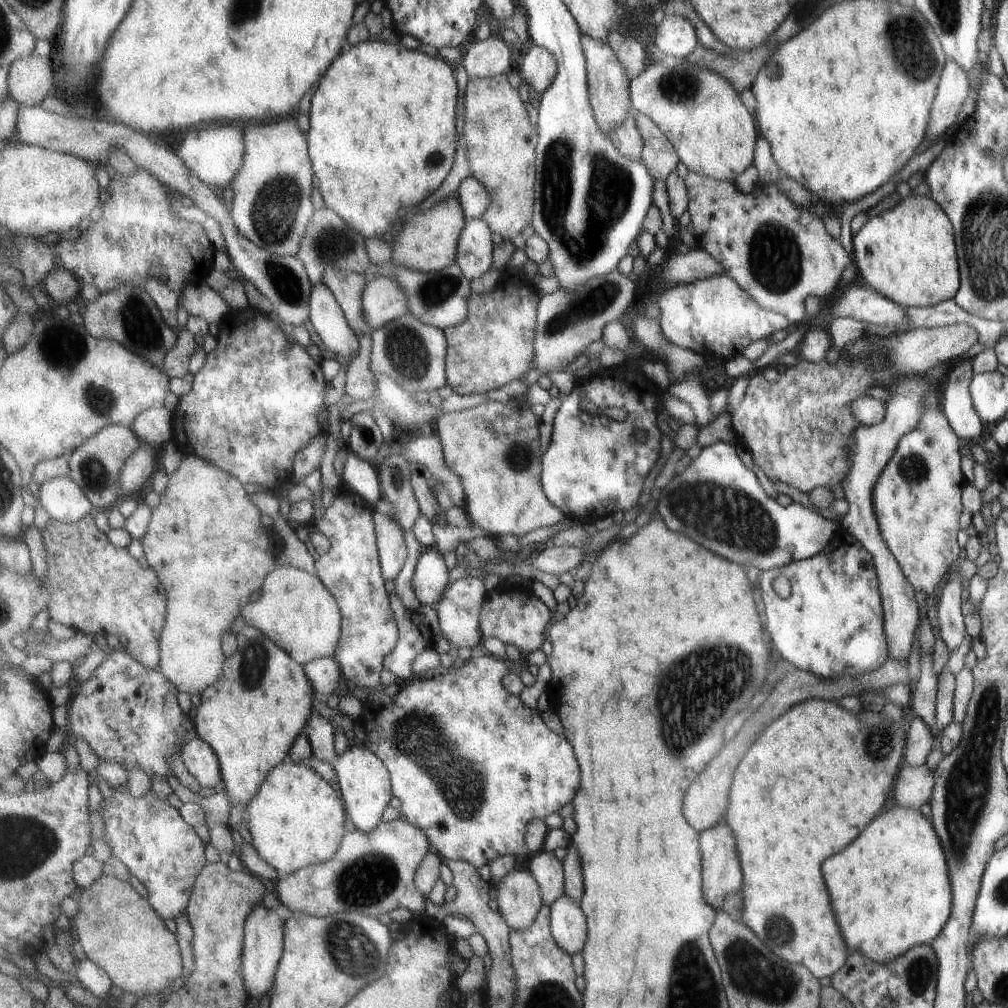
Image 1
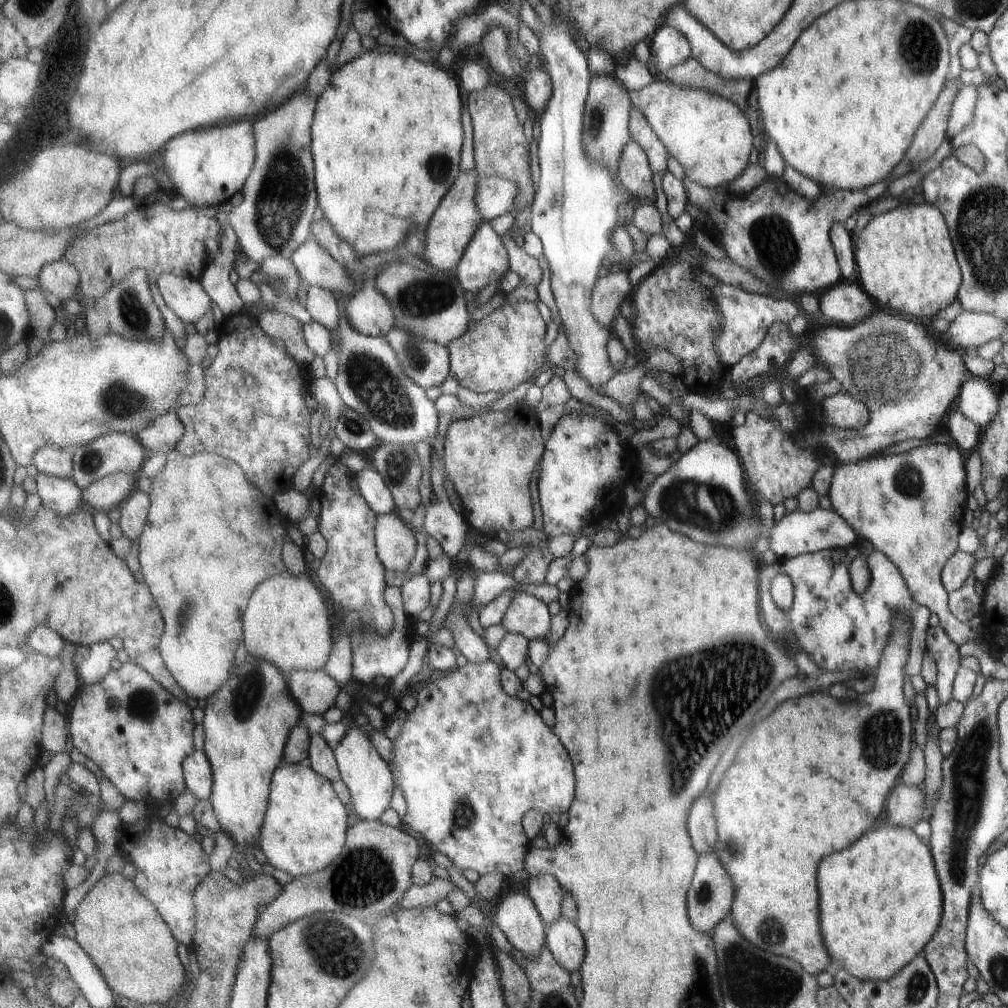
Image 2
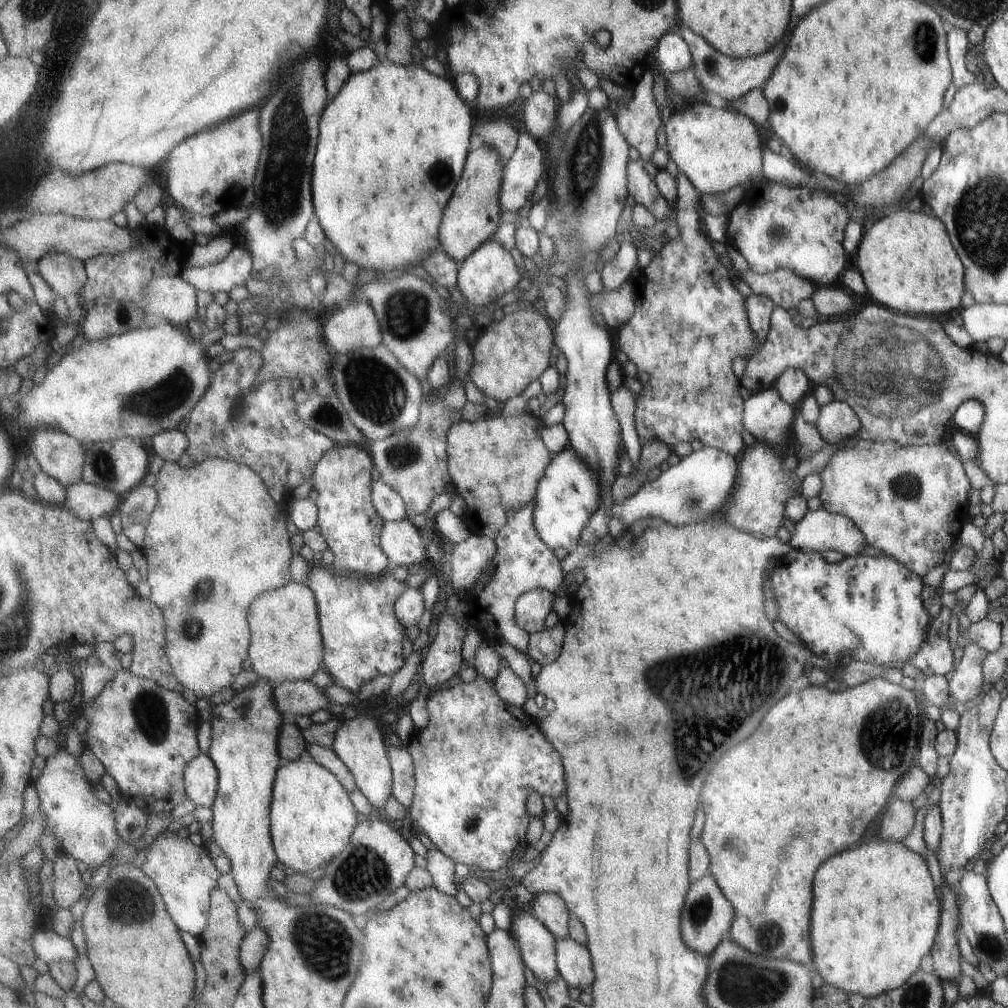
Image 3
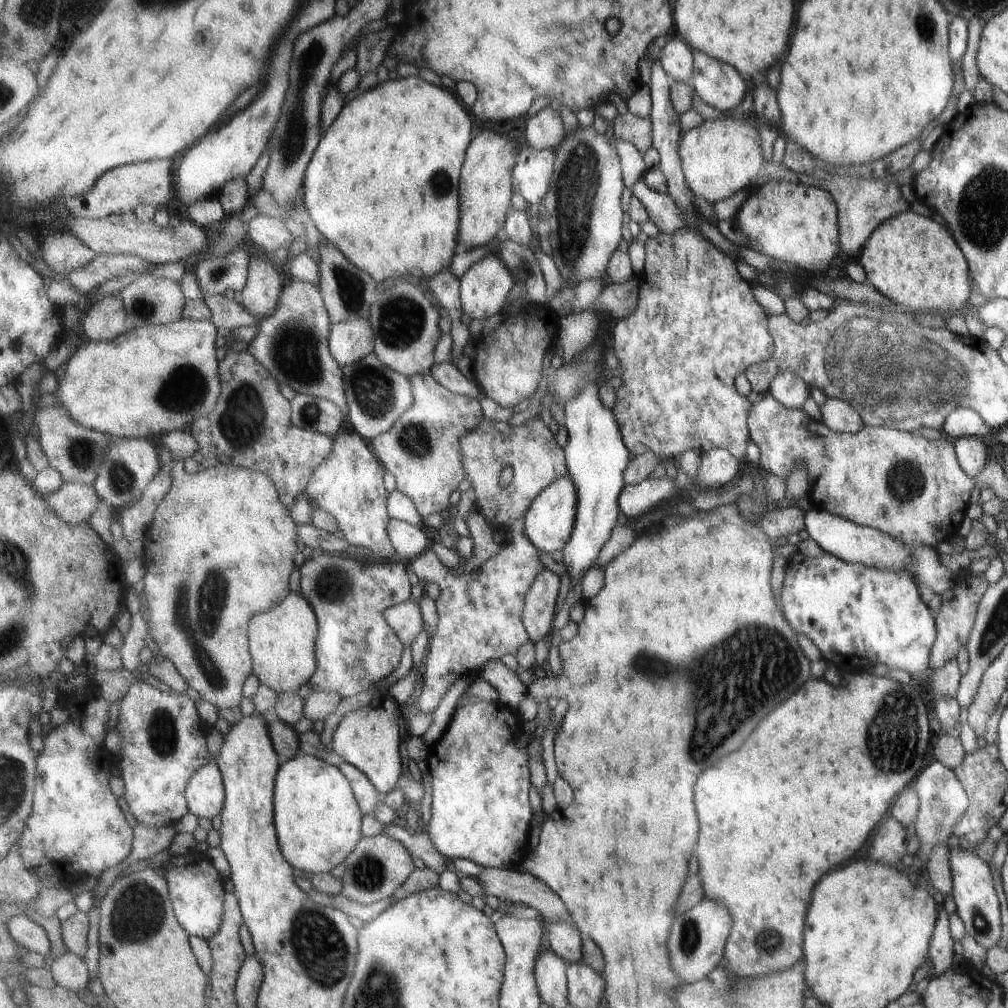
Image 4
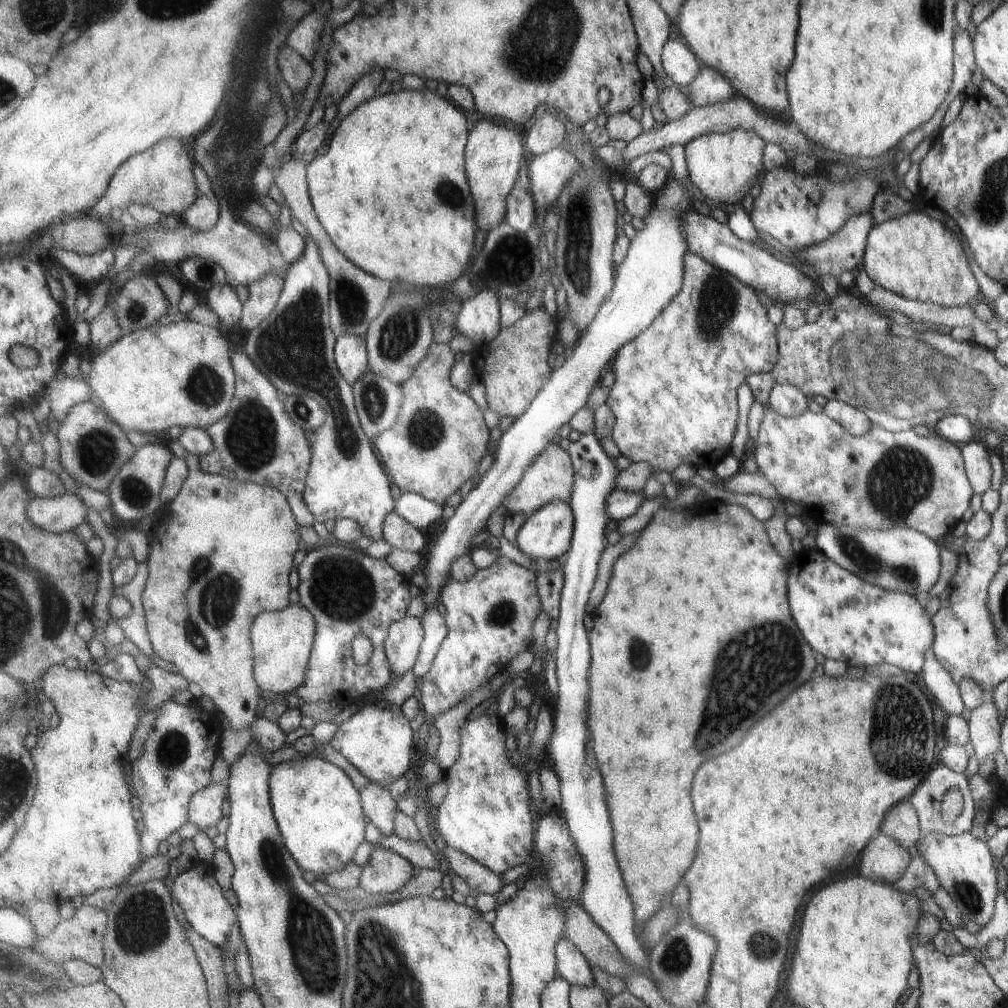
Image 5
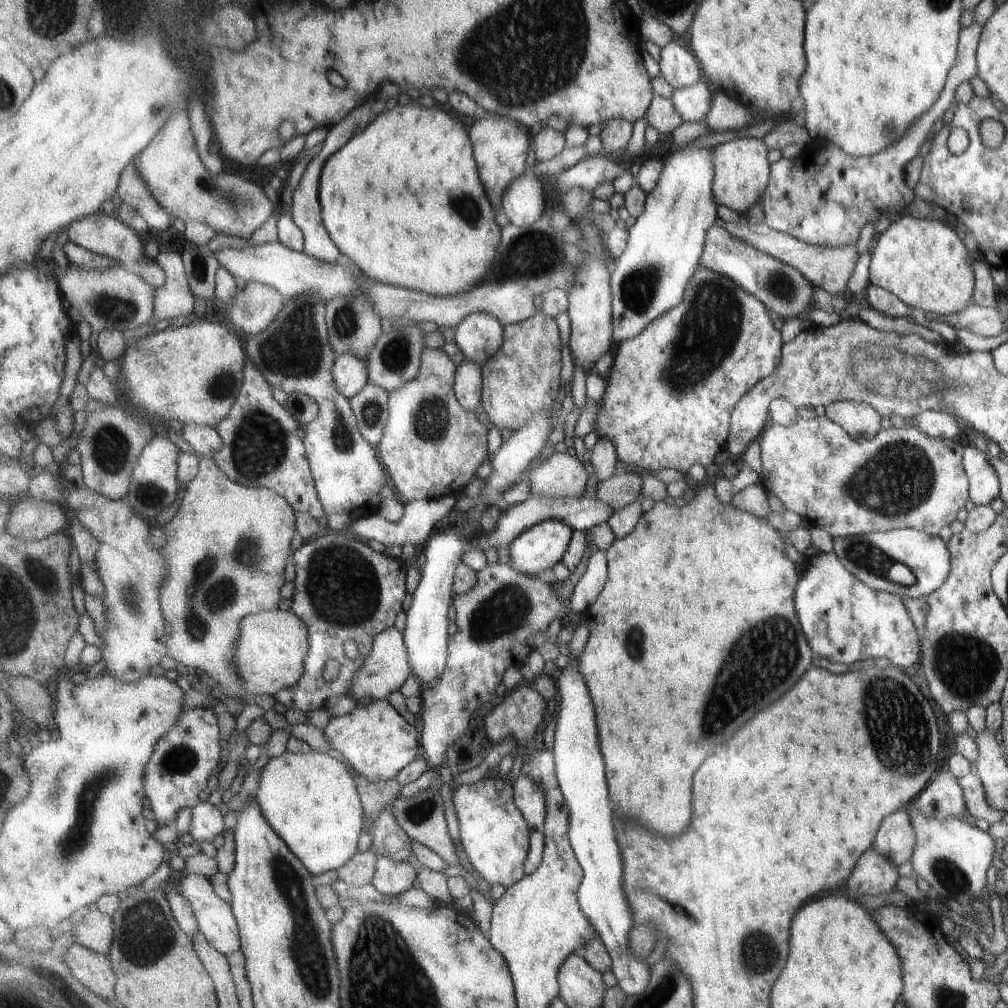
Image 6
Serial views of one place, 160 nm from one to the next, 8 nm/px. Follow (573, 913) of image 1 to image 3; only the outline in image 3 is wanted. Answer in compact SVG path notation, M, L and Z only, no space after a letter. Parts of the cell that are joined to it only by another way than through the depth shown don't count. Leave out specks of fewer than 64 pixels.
M570 936L557 941L556 949L560 976L570 988L577 988L580 992L589 990L595 982L589 950Z

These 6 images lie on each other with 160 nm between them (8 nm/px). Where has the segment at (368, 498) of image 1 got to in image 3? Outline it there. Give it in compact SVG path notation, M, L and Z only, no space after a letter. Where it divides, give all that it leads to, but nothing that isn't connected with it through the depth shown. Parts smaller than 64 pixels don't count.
M374 482L372 499L377 512L386 521L400 521L409 518L403 497L394 491L386 482Z

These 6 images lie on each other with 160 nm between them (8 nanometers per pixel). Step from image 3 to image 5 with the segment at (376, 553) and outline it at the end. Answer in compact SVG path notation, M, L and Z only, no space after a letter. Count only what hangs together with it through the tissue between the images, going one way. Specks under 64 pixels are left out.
M305 234L306 247L303 256L288 264L284 276L284 289L277 308L270 317L252 331L244 333L241 339L243 350L263 371L277 390L287 395L310 396L326 410L326 423L311 434L313 449L312 464L308 472L308 485L304 497L309 510L318 522L325 522L328 516L353 519L364 530L364 535L373 540L384 540L386 516L396 510L396 500L391 496L391 482L386 468L379 462L371 440L360 421L354 390L341 374L336 363L336 334L330 322L330 272L322 257L320 246L313 237Z

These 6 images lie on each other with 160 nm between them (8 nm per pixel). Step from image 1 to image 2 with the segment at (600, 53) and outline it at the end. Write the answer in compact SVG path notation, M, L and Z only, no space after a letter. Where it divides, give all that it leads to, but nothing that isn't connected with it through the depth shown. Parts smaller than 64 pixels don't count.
M601 74L592 76L590 94L585 114L585 148L593 156L595 162L601 162L615 174L619 174L621 154L624 154L625 146L632 141L630 131L630 116L633 110L632 95L623 85L618 84L619 79L613 74Z

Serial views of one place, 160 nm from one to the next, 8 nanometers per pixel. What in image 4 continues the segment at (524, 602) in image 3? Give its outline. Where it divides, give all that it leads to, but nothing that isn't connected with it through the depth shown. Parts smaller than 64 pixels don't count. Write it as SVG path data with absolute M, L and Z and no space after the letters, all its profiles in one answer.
M543 569L529 589L522 618L534 642L546 637L552 631L559 592L561 592L561 578L549 569Z

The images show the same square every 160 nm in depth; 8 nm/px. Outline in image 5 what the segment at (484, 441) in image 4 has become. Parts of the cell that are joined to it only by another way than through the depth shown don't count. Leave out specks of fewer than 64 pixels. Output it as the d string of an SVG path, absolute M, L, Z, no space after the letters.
M549 444L545 452L528 468L516 489L504 500L508 514L522 514L527 520L533 513L551 501L559 500L571 504L576 481L576 471L571 455L558 444Z

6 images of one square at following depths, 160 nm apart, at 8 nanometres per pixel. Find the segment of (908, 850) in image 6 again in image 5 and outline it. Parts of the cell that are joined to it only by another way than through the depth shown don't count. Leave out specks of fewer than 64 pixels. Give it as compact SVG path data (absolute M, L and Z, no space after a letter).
M907 799L886 812L879 833L893 838L905 850L916 845L919 841L918 819Z

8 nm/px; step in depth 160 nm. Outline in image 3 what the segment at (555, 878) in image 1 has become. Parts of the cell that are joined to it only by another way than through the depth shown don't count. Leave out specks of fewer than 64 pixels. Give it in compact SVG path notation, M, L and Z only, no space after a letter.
M538 893L533 906L533 913L560 941L570 936L570 920L572 919L569 907L560 894Z

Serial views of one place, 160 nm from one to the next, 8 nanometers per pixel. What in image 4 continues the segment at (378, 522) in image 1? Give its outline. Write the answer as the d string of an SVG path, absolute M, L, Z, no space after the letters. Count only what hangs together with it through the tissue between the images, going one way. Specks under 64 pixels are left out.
M391 518L388 533L395 550L406 563L410 563L430 548L425 532L407 521Z

